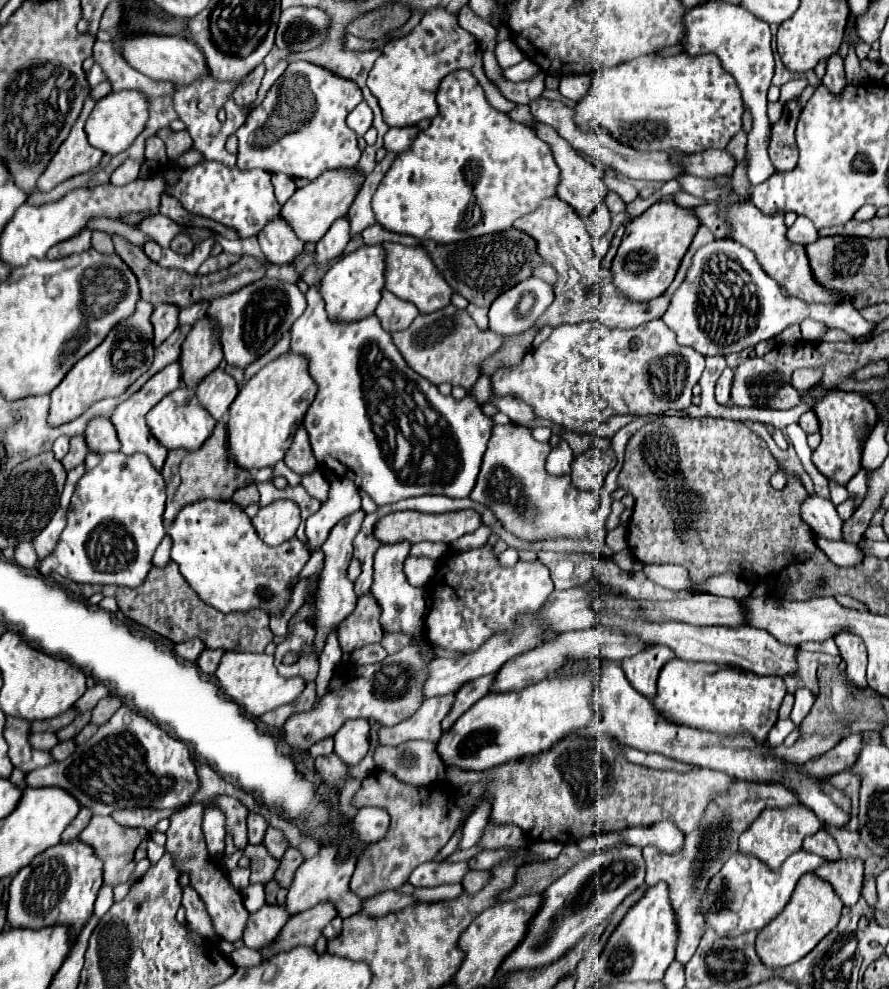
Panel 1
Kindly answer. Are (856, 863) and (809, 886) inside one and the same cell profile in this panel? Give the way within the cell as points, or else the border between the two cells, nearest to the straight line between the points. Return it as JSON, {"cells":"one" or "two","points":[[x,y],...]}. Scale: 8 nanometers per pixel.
{"cells":"two","points":[[814,873],[817,879],[825,880],[825,883],[828,883],[829,887],[833,888],[844,908]]}

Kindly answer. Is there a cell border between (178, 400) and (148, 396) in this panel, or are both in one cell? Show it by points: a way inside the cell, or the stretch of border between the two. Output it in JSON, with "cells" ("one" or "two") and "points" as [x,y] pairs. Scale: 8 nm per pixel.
{"cells":"two","points":[[169,451],[152,434],[146,420],[146,414],[166,394],[173,392],[173,389],[181,388],[183,385]]}

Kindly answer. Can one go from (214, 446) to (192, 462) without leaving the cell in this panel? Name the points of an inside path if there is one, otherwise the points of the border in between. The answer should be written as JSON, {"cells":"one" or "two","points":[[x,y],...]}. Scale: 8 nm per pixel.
{"cells":"one","points":[[202,453]]}

